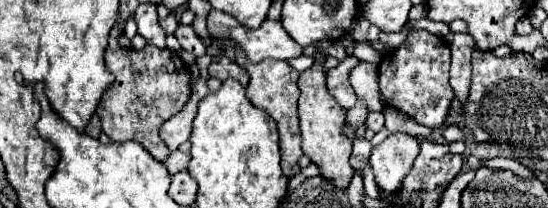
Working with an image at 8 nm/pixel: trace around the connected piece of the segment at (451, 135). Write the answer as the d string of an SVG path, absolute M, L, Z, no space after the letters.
M445 126L442 129L442 134L448 142L464 141L466 134L456 126Z

